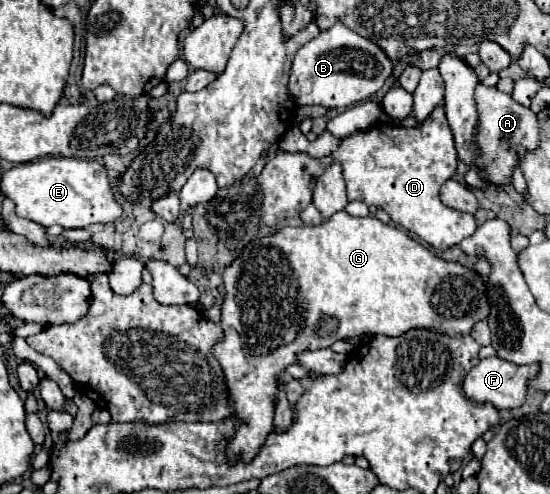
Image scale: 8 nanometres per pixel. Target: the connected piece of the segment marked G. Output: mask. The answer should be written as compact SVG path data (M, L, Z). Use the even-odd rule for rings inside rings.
M340 210L334 216L330 216L328 220L324 220L318 226L284 226L280 228L276 234L270 234L266 238L260 238L260 242L250 242L242 254L238 258L234 258L234 262L230 262L230 266L226 266L226 270L222 272L224 278L224 286L226 286L226 298L222 302L222 320L220 326L222 330L232 328L238 332L238 336L242 338L222 338L220 342L216 342L212 346L212 354L218 358L224 378L226 378L226 386L228 386L228 400L230 400L230 408L232 408L232 416L236 420L236 428L234 434L228 438L228 442L224 444L224 456L228 460L230 466L234 464L246 464L252 462L258 456L258 450L262 450L262 446L266 444L268 434L274 430L274 410L276 410L276 400L278 400L278 392L280 392L280 376L282 372L292 366L298 364L298 354L304 350L318 350L318 348L328 348L332 346L336 340L346 340L352 336L362 336L362 334L384 334L384 336L400 336L410 328L428 328L428 330L436 330L436 332L444 332L448 336L466 336L470 332L470 328L474 326L474 322L484 320L488 316L488 302L486 302L486 292L484 292L484 282L478 274L474 274L470 268L464 268L460 264L454 262L446 262L438 256L434 256L428 248L424 248L420 242L416 242L414 238L410 238L404 230L382 224L380 220L366 216L366 218L354 218L348 212Z

